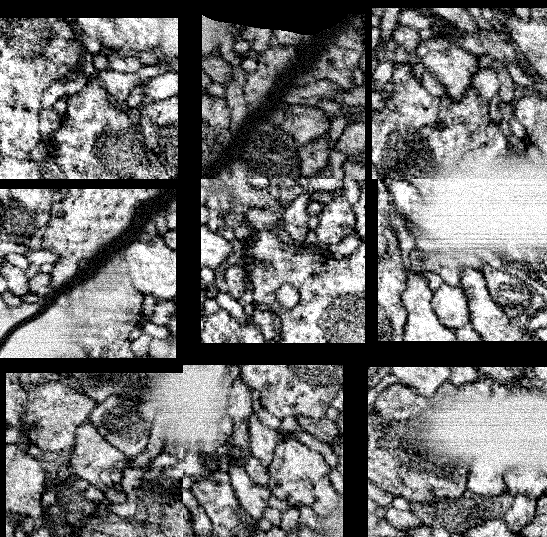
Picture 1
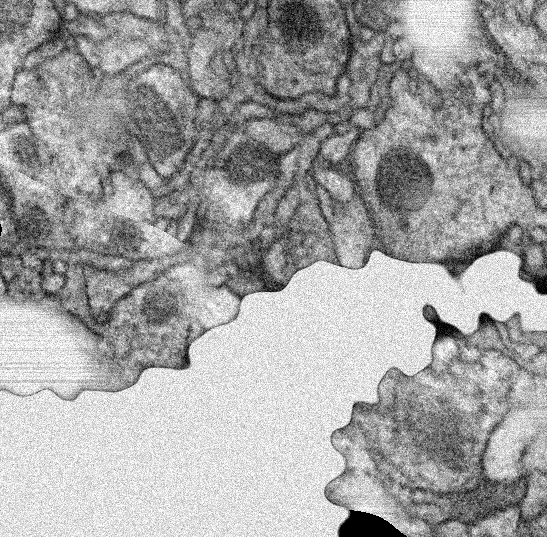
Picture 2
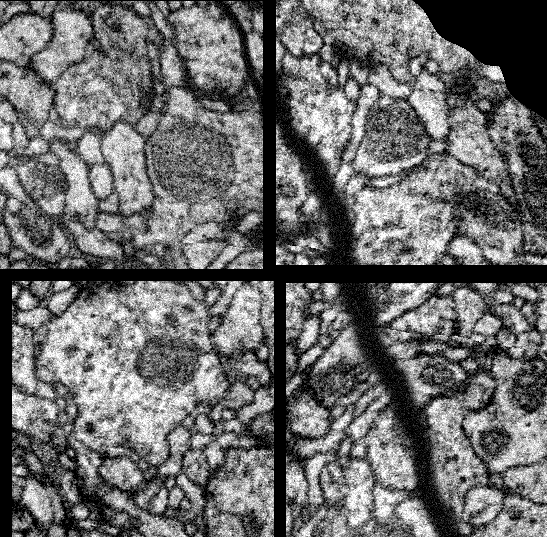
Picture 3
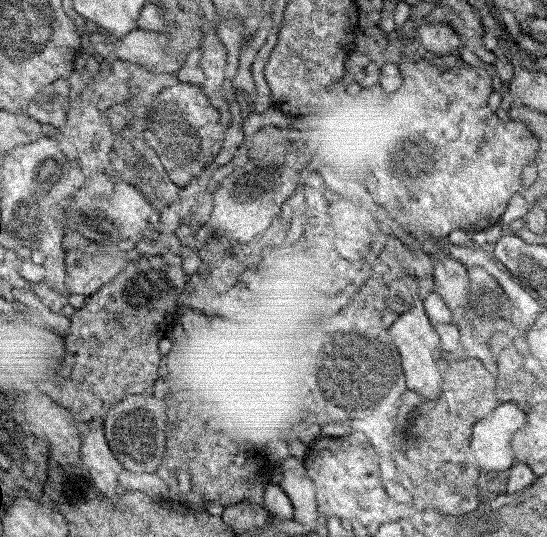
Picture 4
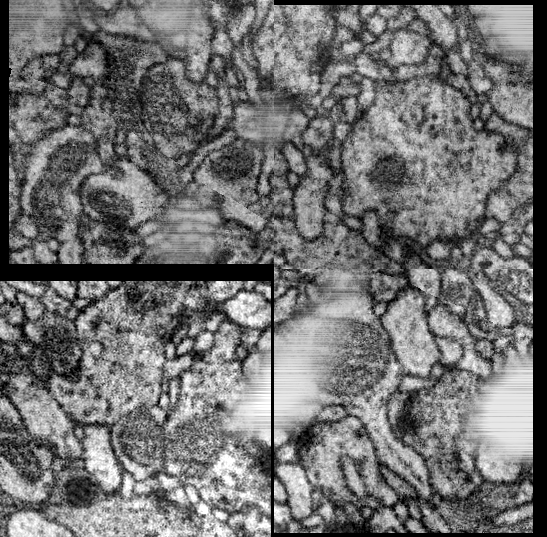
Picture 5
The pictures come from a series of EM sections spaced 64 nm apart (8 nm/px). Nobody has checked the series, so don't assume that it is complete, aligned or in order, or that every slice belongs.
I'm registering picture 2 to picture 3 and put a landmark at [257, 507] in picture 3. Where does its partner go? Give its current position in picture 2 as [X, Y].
[294, 39]

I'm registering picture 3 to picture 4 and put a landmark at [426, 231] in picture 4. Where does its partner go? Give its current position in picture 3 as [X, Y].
[159, 285]

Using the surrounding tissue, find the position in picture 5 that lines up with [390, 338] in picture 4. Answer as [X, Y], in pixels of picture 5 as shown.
[384, 324]

